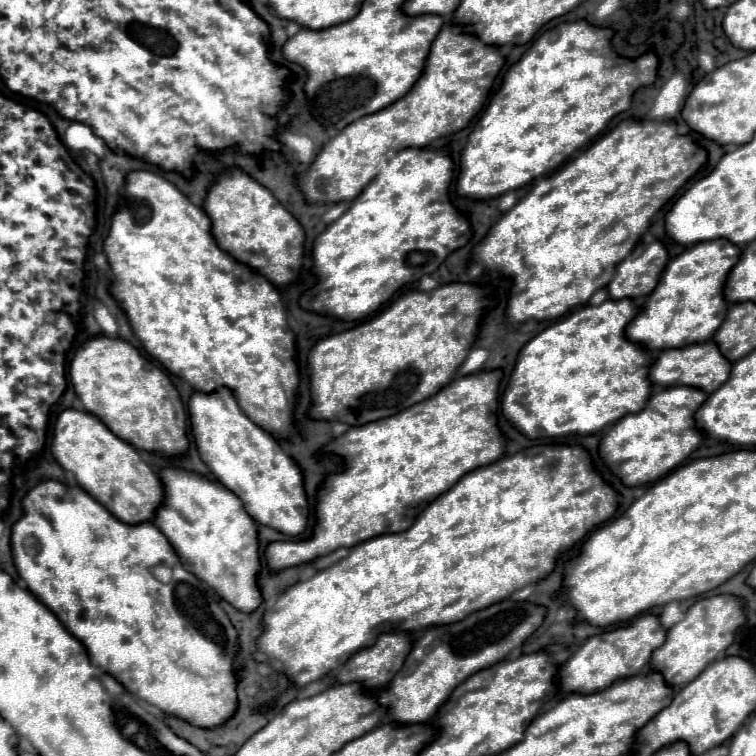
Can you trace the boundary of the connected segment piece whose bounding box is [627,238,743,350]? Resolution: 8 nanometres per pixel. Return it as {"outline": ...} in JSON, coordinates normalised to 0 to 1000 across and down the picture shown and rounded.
{"outline":[[[951,315],[925,320],[890,341],[877,357],[869,381],[851,402],[851,410],[829,431],[829,447],[856,458],[858,463],[901,460],[906,455],[940,450],[964,410],[964,399],[959,397],[959,373],[964,357],[978,347],[980,333],[980,325]]]}

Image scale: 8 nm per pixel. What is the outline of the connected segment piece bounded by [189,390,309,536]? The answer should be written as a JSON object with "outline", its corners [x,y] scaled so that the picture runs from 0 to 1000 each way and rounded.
{"outline":[[[287,516],[287,521],[258,519],[250,529],[250,548],[269,611],[298,646],[324,664],[329,680],[343,693],[377,709],[401,706],[409,690],[401,627],[388,606],[372,595],[366,582],[316,542],[303,516]]]}

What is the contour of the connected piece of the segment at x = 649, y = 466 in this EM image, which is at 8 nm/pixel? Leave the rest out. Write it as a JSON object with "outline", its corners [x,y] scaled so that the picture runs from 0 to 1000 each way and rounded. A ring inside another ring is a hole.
{"outline":[[[917,511],[869,513],[848,545],[829,548],[798,577],[792,593],[795,606],[824,635],[827,643],[858,640],[882,630],[933,582],[933,574],[922,569],[919,558],[919,545],[933,526],[935,521]]]}

